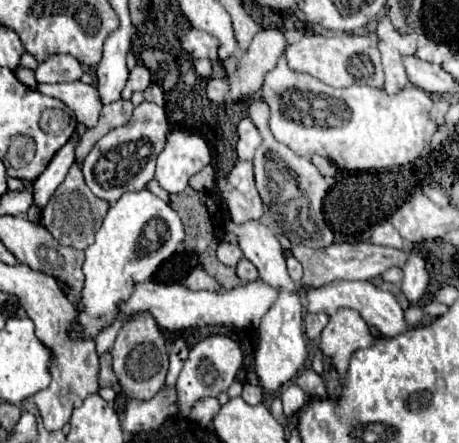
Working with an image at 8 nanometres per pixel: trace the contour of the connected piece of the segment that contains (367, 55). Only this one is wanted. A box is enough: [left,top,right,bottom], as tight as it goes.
[286,32,384,88]

